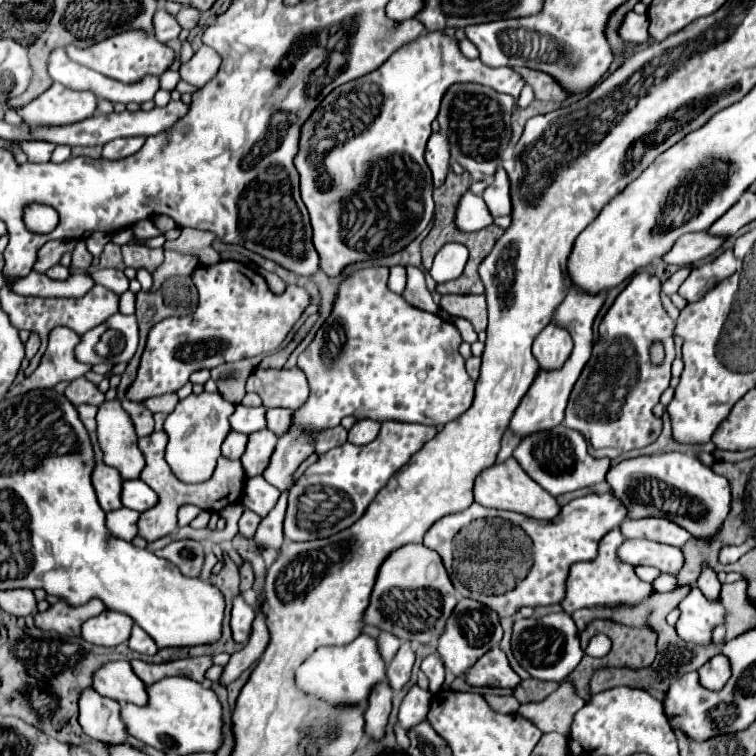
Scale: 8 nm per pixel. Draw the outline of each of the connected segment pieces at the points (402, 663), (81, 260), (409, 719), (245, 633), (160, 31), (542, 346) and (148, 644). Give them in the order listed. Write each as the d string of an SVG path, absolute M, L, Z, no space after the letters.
M402 642L398 654L394 656L392 664L386 668L386 676L390 680L392 690L402 690L406 686L406 682L410 680L412 674L412 666L414 666L414 650L410 642Z
M84 240L77 241L72 252L71 267L87 270L87 268L92 264L92 259L93 256L88 252Z
M412 686L412 690L404 696L398 718L406 730L410 730L414 724L426 720L426 714L430 710L430 698L432 698L432 694L418 686Z
M238 596L234 600L234 608L232 608L232 634L234 634L234 640L240 642L240 644L246 644L248 642L248 636L250 636L250 630L252 630L252 622L254 622L256 614L254 614L254 608L248 606L242 596Z
M160 8L154 16L154 32L156 32L156 38L160 42L168 42L168 40L178 38L182 28L172 14L168 14L164 8Z
M548 324L534 340L534 358L542 370L562 368L572 352L572 338L566 330Z
M134 626L132 636L130 636L130 640L128 640L128 646L130 646L134 652L148 654L148 656L154 656L154 654L158 652L158 646L154 644L154 640L152 640L140 626Z

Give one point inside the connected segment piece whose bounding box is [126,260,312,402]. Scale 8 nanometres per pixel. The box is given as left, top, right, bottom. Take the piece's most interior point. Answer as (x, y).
(238, 316)

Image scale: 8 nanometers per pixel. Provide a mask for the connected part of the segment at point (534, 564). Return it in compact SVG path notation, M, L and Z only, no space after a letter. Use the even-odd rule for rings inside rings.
M610 488L570 500L562 506L560 514L548 522L516 512L484 508L474 502L466 510L448 514L430 526L424 544L440 554L448 576L462 598L472 598L486 604L486 608L494 608L502 620L514 616L522 606L536 608L562 604L570 564L594 560L602 536L612 528L618 528L626 516L626 506L618 502ZM518 526L530 536L532 548L528 544L518 546Z

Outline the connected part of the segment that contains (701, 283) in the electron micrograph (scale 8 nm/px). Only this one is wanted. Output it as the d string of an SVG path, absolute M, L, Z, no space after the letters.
M726 250L712 262L696 266L692 270L692 274L682 282L678 294L686 302L696 302L706 292L710 292L714 286L718 286L722 280L730 278L734 272L736 272L736 258L734 258L732 250Z

